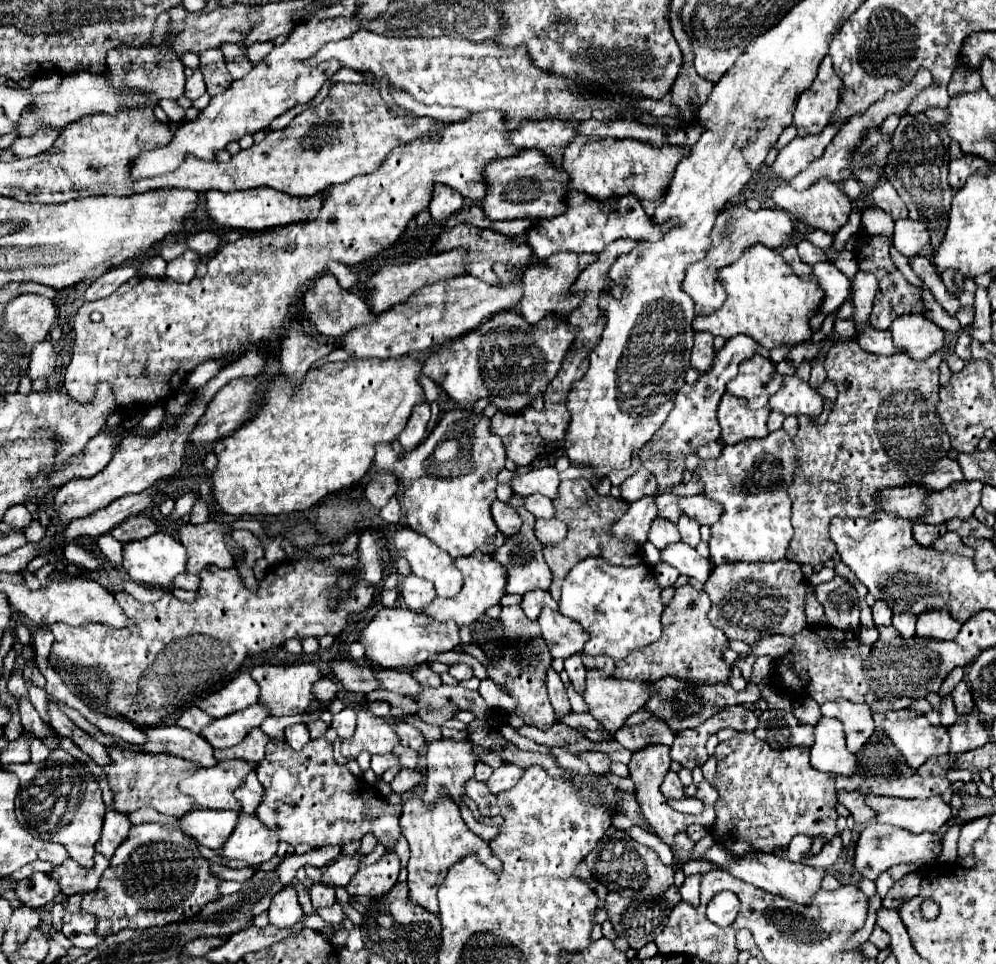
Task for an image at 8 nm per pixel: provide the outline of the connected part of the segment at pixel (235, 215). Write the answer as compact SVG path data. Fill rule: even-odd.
M268 187L234 191L234 193L222 193L222 191L206 193L206 209L216 223L250 232L261 232L262 229L272 229L272 227L280 227L288 223L316 219L322 207L322 201L324 201L324 191L312 197L290 197L286 193L280 193Z

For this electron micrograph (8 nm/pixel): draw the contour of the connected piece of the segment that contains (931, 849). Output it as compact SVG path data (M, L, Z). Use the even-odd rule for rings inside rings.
M870 821L858 841L856 841L856 855L854 855L854 869L870 881L876 881L880 873L884 873L886 869L890 869L896 863L914 863L914 861L928 861L928 863L936 863L938 861L938 853L942 847L942 839L938 839L936 833L920 833L914 835L910 831L898 829L898 827L890 827L890 825L882 825L878 821Z

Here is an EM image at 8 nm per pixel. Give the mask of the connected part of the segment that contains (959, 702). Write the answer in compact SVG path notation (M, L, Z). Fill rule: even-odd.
M964 681L958 683L958 687L952 691L952 699L954 699L958 715L968 715L974 711L974 699L972 699L970 687Z

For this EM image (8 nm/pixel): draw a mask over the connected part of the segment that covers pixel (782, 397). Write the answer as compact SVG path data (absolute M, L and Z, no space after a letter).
M796 375L786 377L784 385L770 397L770 407L784 415L806 415L816 417L822 413L824 401L806 381L800 381Z

